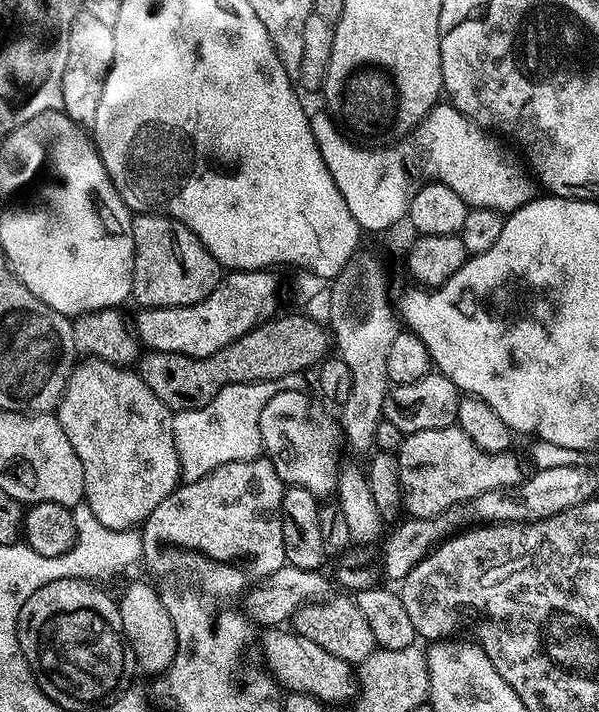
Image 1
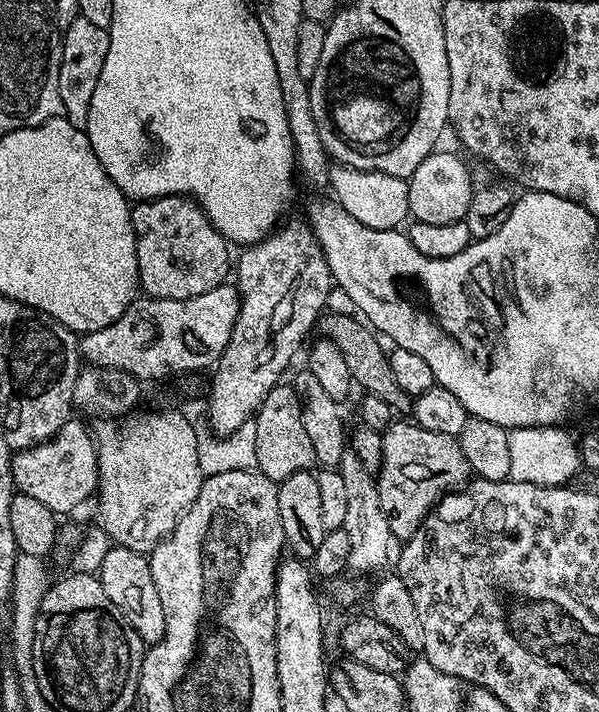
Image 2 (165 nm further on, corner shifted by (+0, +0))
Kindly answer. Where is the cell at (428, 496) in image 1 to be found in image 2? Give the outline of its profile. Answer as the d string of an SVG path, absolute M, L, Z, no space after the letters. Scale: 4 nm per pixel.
M394 422L382 433L384 437L382 464L376 476L376 490L382 506L382 514L386 514L388 529L392 531L393 537L400 542L409 540L416 533L418 526L428 517L428 513L435 508L443 496L465 487L470 480L470 469L466 462L466 454L462 454L462 446L457 437L419 428L415 422L407 423Z

